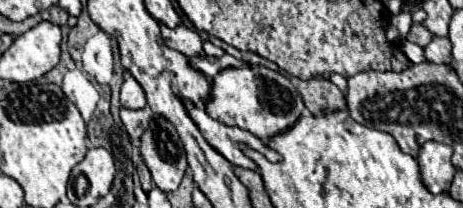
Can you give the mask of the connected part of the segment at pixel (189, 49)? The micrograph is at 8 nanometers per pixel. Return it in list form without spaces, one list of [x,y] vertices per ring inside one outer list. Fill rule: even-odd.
[[[161,26],[161,34],[169,48],[183,52],[187,58],[191,58],[191,56],[205,58],[203,40],[195,30],[189,30],[185,26],[177,26],[177,30],[169,30],[167,26]]]

